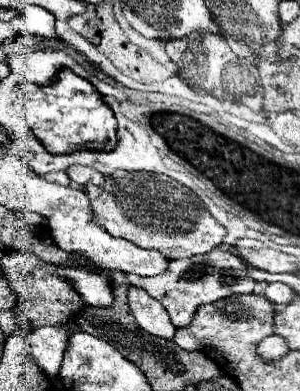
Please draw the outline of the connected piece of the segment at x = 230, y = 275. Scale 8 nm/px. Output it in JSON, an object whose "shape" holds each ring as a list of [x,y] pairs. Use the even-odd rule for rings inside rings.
{"shape":[[[217,247],[203,255],[171,261],[169,267],[165,269],[165,273],[155,275],[155,277],[141,277],[141,275],[129,273],[127,281],[129,281],[129,285],[145,289],[151,297],[159,299],[163,303],[163,307],[167,309],[171,323],[175,327],[185,327],[191,323],[189,319],[193,319],[199,305],[213,303],[213,301],[219,301],[229,295],[253,293],[257,281],[249,279],[247,269],[249,269],[249,263],[245,263],[245,259],[241,259],[237,253],[223,251],[221,247]]]}

